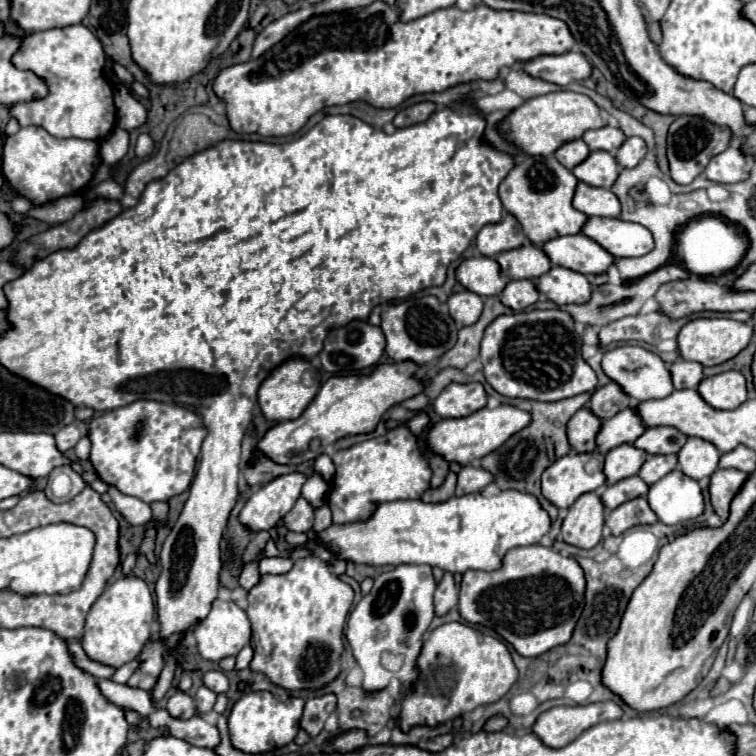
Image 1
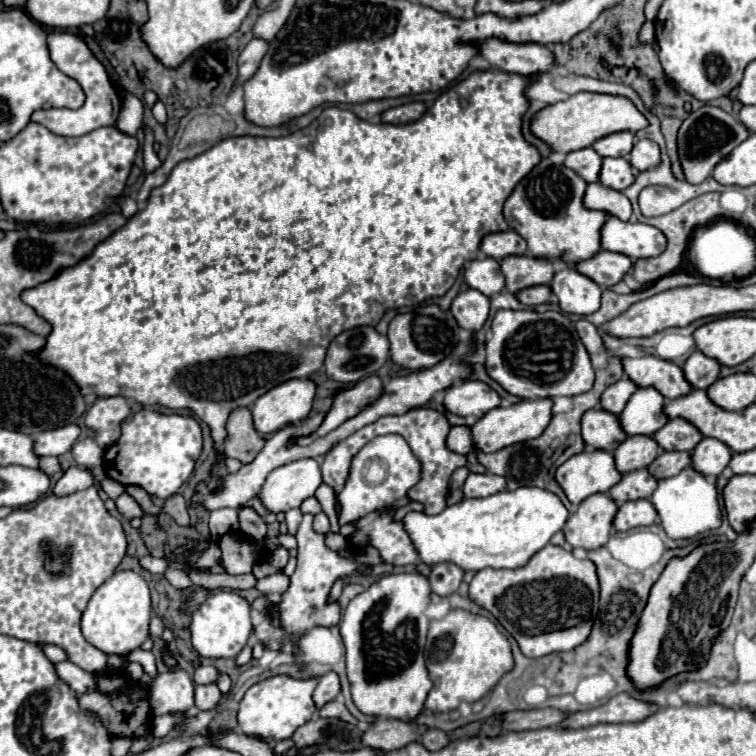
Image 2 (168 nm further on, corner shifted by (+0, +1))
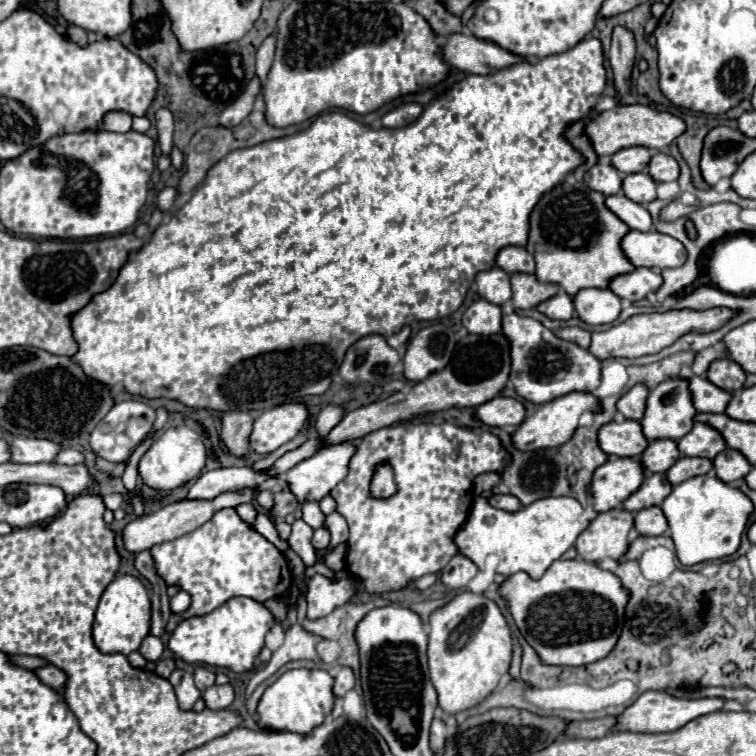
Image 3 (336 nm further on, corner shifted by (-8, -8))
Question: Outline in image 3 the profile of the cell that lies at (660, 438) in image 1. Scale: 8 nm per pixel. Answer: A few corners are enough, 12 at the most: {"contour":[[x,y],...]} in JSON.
{"contour":[[696,422],[678,450],[712,460],[726,440],[710,424]]}

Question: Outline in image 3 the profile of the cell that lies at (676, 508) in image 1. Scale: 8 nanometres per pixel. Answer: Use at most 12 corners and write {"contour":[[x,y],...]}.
{"contour":[[714,474],[662,502],[678,560],[740,548],[754,504]]}

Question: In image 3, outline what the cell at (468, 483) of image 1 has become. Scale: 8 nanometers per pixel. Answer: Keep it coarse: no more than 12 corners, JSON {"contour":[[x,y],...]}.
{"contour":[[496,494],[490,498],[494,508],[516,512],[522,508],[512,494]]}

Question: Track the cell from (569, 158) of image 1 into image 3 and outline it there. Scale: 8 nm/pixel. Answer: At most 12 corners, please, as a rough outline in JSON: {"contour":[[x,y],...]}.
{"contour":[[598,162],[584,176],[604,196],[622,190],[620,172]]}

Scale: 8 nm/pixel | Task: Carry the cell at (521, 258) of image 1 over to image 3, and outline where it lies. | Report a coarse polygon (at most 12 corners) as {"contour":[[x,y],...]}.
{"contour":[[512,274],[512,304],[534,308],[556,296],[560,286],[534,274]]}

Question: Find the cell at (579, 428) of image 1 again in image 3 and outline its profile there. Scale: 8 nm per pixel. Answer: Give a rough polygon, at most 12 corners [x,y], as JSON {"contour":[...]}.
{"contour":[[636,420],[610,422],[598,432],[608,456],[638,458],[648,446]]}

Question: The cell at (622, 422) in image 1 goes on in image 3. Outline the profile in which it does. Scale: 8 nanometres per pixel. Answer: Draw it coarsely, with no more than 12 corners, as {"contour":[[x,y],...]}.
{"contour":[[688,378],[664,380],[646,402],[644,436],[680,440],[696,408]]}

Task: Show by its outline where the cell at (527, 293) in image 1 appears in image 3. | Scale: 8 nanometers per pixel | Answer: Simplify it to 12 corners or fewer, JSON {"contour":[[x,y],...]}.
{"contour":[[568,294],[552,296],[538,310],[552,320],[570,320],[574,302]]}

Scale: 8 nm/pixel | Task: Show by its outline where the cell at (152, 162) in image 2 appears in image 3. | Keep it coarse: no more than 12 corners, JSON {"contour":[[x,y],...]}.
{"contour":[[164,188],[158,194],[158,210],[170,212],[178,198],[176,188]]}

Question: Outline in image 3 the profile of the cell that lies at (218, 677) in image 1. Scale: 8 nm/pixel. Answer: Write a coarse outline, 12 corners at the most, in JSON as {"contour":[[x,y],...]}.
{"contour":[[202,668],[194,670],[194,682],[200,692],[214,684],[216,674]]}

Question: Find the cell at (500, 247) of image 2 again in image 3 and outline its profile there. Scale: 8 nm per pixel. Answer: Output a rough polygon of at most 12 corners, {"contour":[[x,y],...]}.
{"contour":[[520,246],[498,252],[496,264],[508,272],[534,274],[534,258]]}

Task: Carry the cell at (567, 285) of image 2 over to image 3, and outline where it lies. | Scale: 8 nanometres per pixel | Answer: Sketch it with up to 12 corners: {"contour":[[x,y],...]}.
{"contour":[[580,290],[574,306],[586,324],[612,324],[622,300],[612,290]]}

